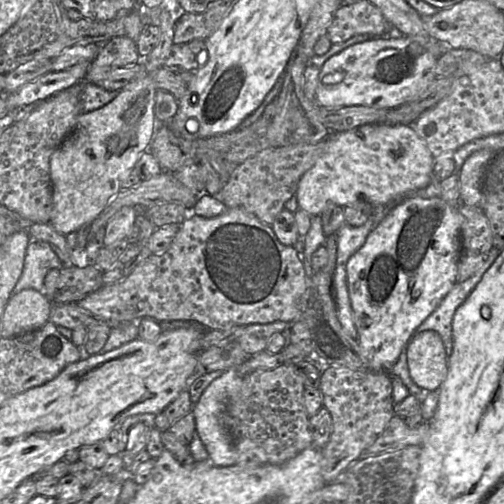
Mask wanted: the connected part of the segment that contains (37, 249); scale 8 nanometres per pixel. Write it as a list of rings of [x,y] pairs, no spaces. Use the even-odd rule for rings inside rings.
[[[31,240],[24,259],[21,277],[12,293],[25,289],[34,289],[45,295],[44,280],[52,269],[61,269],[61,261],[49,243]]]

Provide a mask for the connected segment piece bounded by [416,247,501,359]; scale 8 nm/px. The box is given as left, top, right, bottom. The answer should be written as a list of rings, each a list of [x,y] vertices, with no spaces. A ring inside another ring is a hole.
[[[495,247],[489,251],[486,259],[483,261],[473,276],[465,281],[457,281],[452,289],[443,298],[439,306],[432,314],[418,326],[417,333],[432,330],[437,332],[444,344],[447,359],[453,348],[453,317],[457,308],[465,301],[472,290],[479,283],[485,272],[491,267],[500,254],[500,250]]]

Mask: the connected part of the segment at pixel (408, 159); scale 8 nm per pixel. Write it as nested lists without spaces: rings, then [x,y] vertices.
[[[364,124],[347,131],[330,133],[333,134],[329,136],[330,140],[327,150],[316,160],[314,165],[304,173],[295,192],[298,207],[311,216],[320,215],[328,205],[345,207],[357,202],[368,202],[373,206],[387,204],[395,198],[401,197],[403,194],[425,188],[433,179],[434,157],[426,147],[424,141],[409,125]]]

